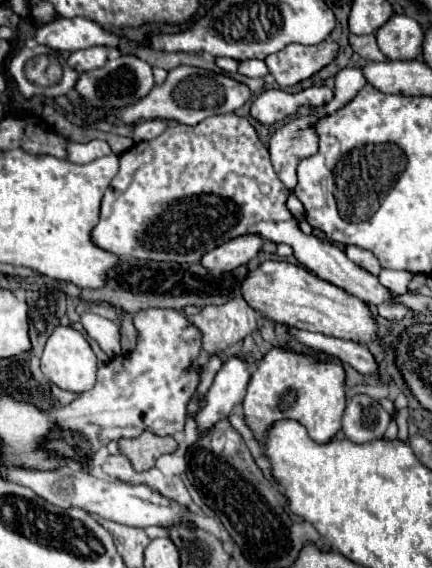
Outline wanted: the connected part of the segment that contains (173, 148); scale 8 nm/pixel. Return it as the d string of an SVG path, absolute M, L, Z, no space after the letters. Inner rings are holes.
M219 114L205 118L197 126L169 126L161 136L139 142L131 150L123 152L119 160L119 172L109 184L101 202L101 220L91 234L93 242L103 250L109 250L121 258L193 264L199 262L203 254L237 236L257 234L273 244L289 244L303 268L367 304L377 306L385 300L391 300L391 292L379 284L377 276L353 264L339 246L325 242L315 234L301 232L299 222L285 206L289 190L277 178L269 160L269 150L261 144L255 128L247 118L237 114Z

